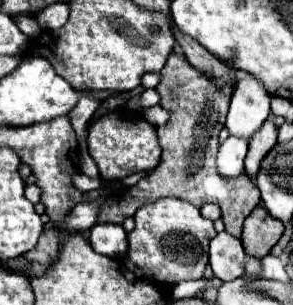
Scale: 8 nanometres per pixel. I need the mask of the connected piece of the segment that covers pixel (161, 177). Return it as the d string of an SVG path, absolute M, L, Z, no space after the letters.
M173 51L167 65L161 69L161 81L155 87L161 95L161 105L171 111L169 121L157 129L159 143L163 149L161 163L143 177L137 185L125 189L123 193L113 193L101 207L97 223L123 223L127 217L151 201L161 197L177 197L189 201L195 207L205 203L217 203L223 211L225 231L233 237L241 237L245 217L261 203L257 185L249 175L239 175L237 179L225 179L217 171L217 151L219 151L219 131L225 127L225 115L233 87L217 87L207 75L201 75L183 53Z

